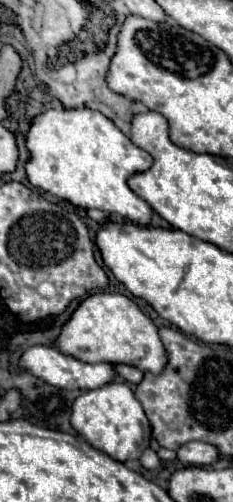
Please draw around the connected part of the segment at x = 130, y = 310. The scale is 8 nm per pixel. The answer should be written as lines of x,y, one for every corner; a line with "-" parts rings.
108,291
90,295
76,307
70,319
60,327
54,349
84,363
124,363
140,371
150,371
154,375
160,373
166,363
164,345
152,319
148,319
126,295

